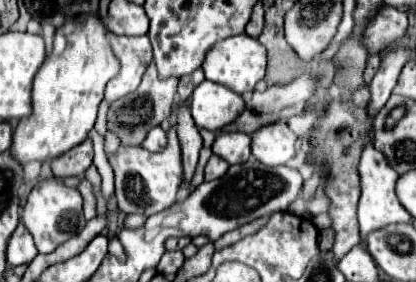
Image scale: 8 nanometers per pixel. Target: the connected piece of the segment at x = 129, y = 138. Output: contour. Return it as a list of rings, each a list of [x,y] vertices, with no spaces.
[[[153,62],[147,66],[143,80],[139,84],[139,88],[133,94],[127,94],[119,100],[115,100],[109,108],[109,116],[107,116],[107,126],[109,130],[115,130],[121,138],[121,144],[135,144],[139,146],[145,138],[145,134],[153,128],[159,126],[161,120],[169,118],[171,114],[171,106],[175,102],[175,94],[177,94],[177,82],[179,78],[165,78],[161,80],[157,74],[157,68],[153,66]]]

